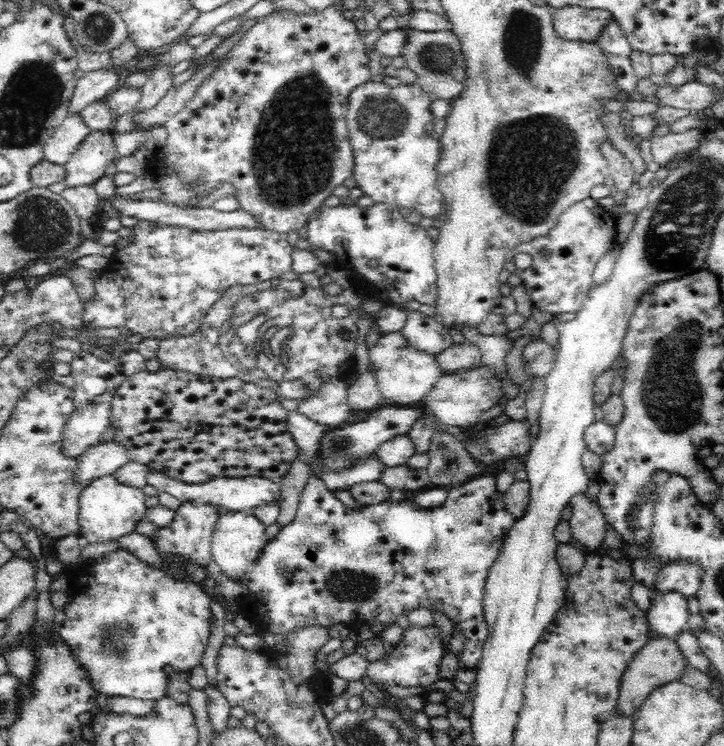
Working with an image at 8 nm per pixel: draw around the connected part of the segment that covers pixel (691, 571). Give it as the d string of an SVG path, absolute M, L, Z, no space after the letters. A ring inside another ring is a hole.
M686 559L670 561L658 572L654 591L678 591L682 592L686 599L692 598L700 588L702 574L704 571L698 565L688 563Z

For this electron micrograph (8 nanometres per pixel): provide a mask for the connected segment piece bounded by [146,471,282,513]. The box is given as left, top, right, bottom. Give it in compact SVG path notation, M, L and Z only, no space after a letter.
M148 471L146 478L147 484L154 486L158 492L168 492L168 494L176 496L180 502L192 501L214 504L226 509L226 512L251 512L254 507L262 506L262 504L270 504L270 502L279 503L280 494L282 494L279 480L260 476L246 476L244 478L216 476L216 478L208 480L208 482L202 482L202 484L184 484L158 471Z

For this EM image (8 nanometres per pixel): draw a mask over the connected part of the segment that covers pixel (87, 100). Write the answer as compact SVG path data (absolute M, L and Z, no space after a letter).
M115 60L116 68L98 69L87 72L85 76L78 79L73 90L73 95L68 104L68 114L81 112L86 106L93 102L105 101L108 92L114 89L120 76L118 75L119 64Z

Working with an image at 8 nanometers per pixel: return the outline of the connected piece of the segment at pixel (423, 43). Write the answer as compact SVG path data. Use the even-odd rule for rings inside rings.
M407 24L403 31L406 35L406 42L400 56L406 60L405 66L417 74L417 84L427 92L429 100L459 98L463 86L468 84L465 80L459 38L450 29L438 32L422 32L410 28Z

